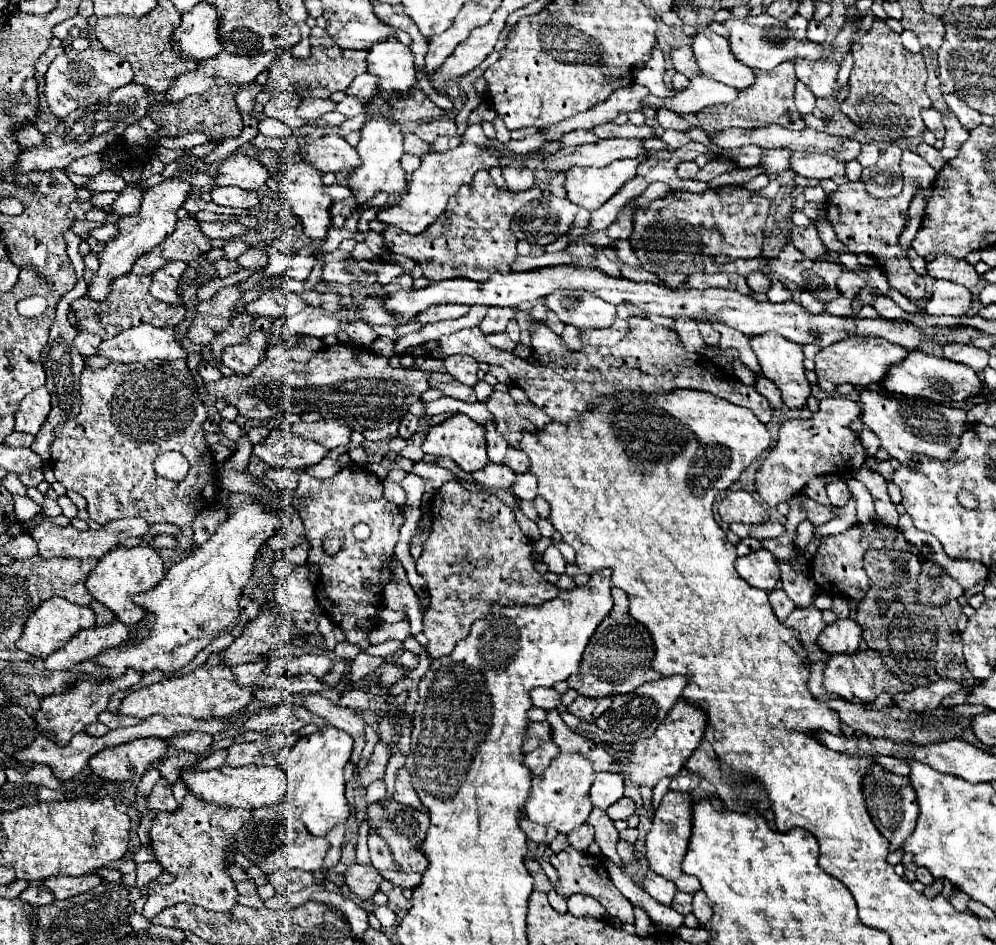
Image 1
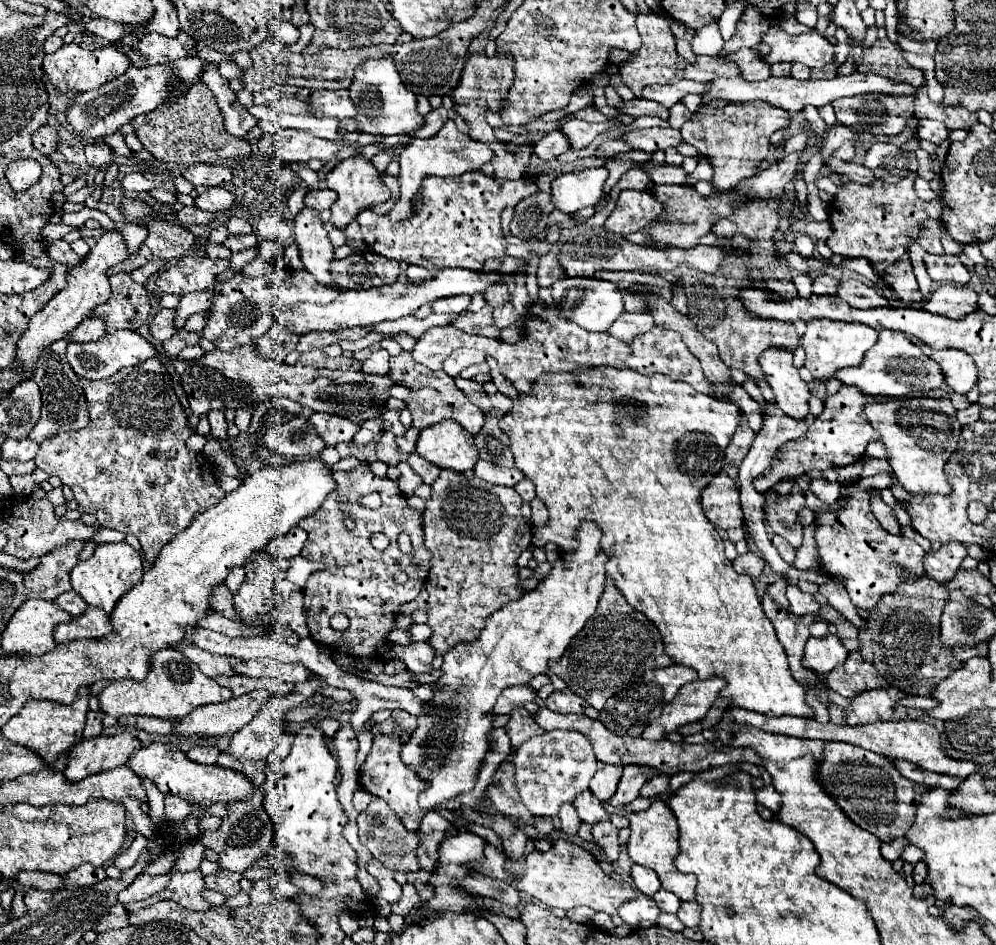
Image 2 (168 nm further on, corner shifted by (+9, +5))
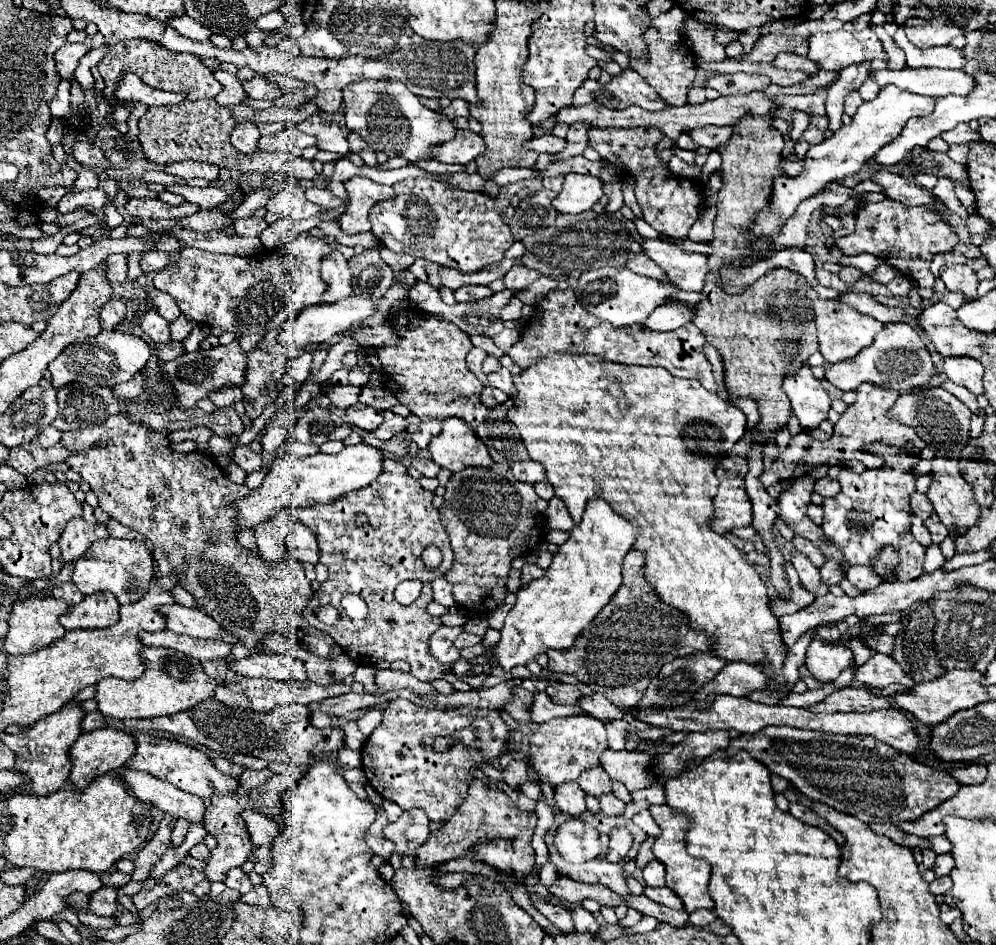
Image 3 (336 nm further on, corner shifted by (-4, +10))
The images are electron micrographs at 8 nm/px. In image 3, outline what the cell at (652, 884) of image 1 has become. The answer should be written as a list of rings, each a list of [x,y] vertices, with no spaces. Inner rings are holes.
[[[651,860],[643,868],[643,878],[647,886],[665,886],[665,868],[659,860]]]

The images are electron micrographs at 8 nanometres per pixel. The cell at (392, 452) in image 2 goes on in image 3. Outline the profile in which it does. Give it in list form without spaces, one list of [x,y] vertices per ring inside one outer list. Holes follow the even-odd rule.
[[[411,454],[411,466],[413,468],[417,468],[423,476],[429,476],[429,478],[435,478],[437,476],[437,472],[439,472],[439,466],[433,462],[433,460],[429,460],[429,458],[421,458],[421,456],[415,456],[415,454]]]

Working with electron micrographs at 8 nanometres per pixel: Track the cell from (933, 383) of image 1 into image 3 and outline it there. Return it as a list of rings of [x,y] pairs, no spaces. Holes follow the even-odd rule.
[[[905,322],[885,324],[885,328],[875,336],[875,342],[867,346],[863,352],[859,352],[859,356],[851,360],[843,360],[839,364],[825,362],[823,368],[825,368],[825,378],[843,392],[855,390],[863,382],[889,388],[889,390],[897,390],[897,392],[913,392],[913,390],[923,388],[937,374],[937,368],[919,332]]]

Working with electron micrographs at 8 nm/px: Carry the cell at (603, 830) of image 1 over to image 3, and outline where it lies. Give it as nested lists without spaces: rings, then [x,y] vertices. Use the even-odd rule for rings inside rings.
[[[601,766],[583,772],[583,776],[579,776],[577,784],[581,786],[581,790],[585,794],[595,796],[595,798],[605,796],[607,792],[611,792],[611,778],[607,776],[607,772]]]

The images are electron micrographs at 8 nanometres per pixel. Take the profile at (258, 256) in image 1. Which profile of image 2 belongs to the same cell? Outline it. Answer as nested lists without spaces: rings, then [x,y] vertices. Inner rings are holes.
[[[248,233],[248,235],[228,235],[226,241],[224,241],[224,245],[226,245],[232,253],[242,251],[242,249],[248,249],[248,247],[254,247],[256,243],[258,243],[258,239],[256,239],[254,233]]]

